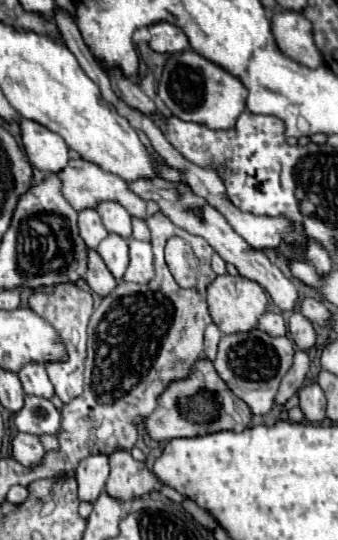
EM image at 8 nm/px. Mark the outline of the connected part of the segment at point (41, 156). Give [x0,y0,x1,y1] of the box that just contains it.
[19,117,69,173]

